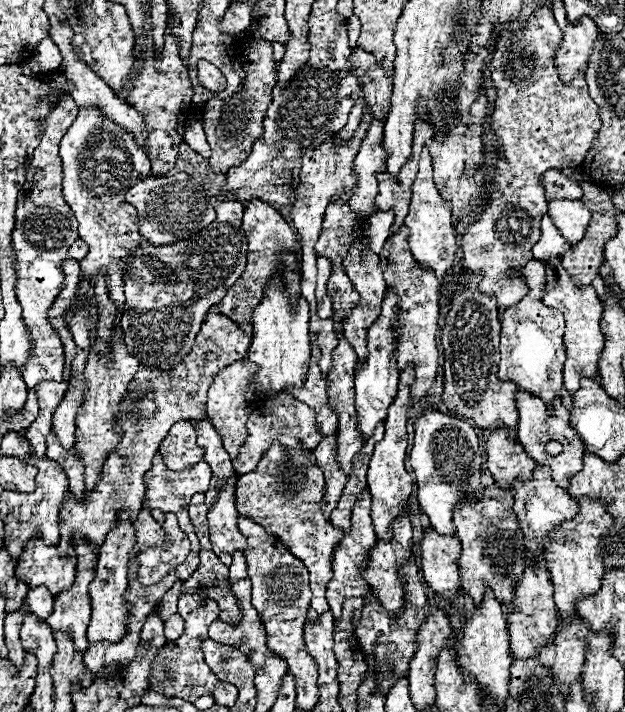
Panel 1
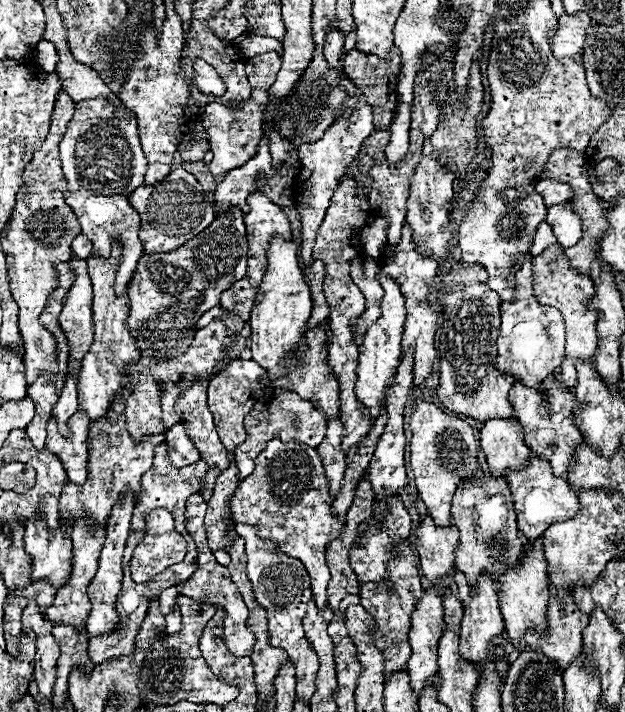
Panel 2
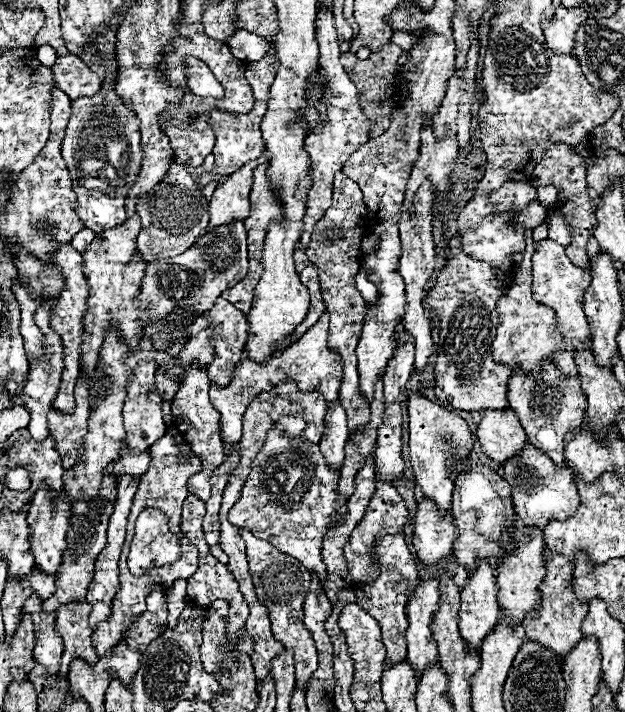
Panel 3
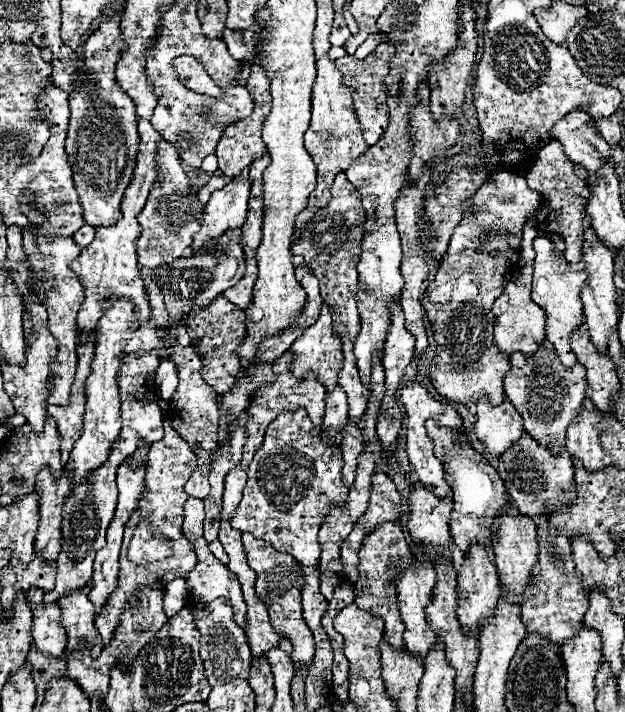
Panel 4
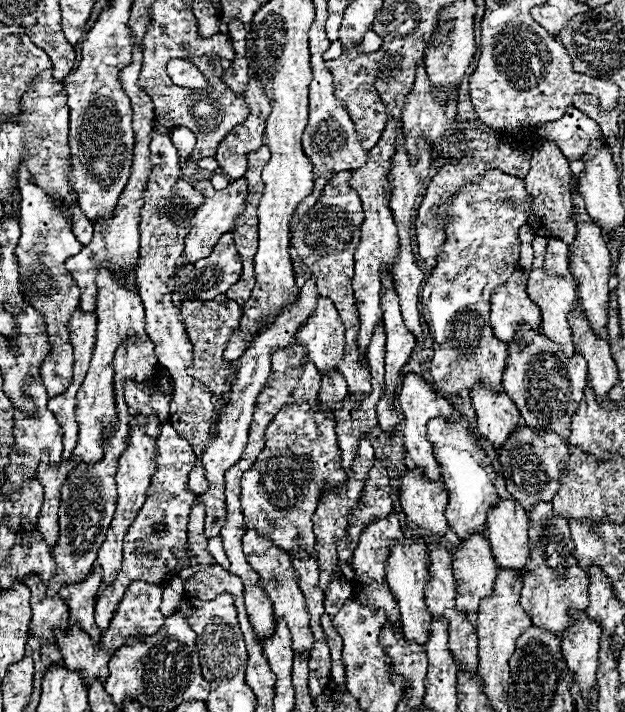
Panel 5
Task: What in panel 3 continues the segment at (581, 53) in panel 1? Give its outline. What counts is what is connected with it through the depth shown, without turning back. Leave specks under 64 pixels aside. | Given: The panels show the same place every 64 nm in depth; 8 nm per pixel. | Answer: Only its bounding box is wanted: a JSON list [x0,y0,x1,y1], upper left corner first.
[544,6,588,56]

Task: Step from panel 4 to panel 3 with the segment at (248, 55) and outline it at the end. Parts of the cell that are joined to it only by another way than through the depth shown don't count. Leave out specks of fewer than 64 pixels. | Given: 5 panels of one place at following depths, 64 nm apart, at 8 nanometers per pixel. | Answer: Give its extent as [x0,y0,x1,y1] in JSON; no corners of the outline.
[228,28,271,62]

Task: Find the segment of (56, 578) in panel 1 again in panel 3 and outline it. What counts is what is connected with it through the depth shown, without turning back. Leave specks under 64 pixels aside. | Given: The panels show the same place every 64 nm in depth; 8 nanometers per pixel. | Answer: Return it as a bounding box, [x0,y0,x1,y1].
[28,488,70,576]

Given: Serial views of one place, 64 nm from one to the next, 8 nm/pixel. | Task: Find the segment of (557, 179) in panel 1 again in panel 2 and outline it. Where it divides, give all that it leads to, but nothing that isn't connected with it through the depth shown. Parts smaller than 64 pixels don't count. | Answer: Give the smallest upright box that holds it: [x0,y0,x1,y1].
[536,178,574,206]

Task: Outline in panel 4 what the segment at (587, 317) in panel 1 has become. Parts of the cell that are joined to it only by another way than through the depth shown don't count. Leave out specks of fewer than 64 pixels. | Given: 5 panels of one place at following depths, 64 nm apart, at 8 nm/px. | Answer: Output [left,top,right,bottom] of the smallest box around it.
[532,236,588,368]

